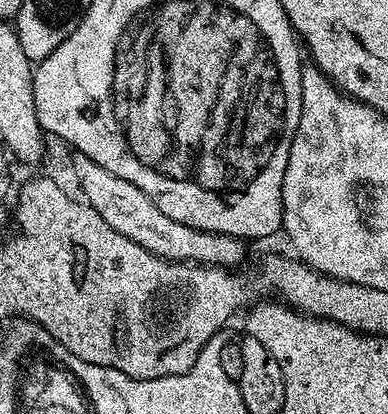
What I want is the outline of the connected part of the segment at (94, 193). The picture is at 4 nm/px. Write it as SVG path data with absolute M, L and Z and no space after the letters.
M73 153L72 170L76 173L76 182L80 185L79 193L83 201L114 228L114 232L122 232L126 240L134 240L134 244L142 244L150 252L172 262L198 262L206 266L222 266L225 268L239 267L239 262L244 258L245 239L226 236L218 232L206 232L198 228L190 228L186 224L178 224L178 220L170 220L164 215L158 204L142 192L142 188L134 188L130 180L122 180L122 176L114 176L114 172L106 172L94 160L84 154Z

